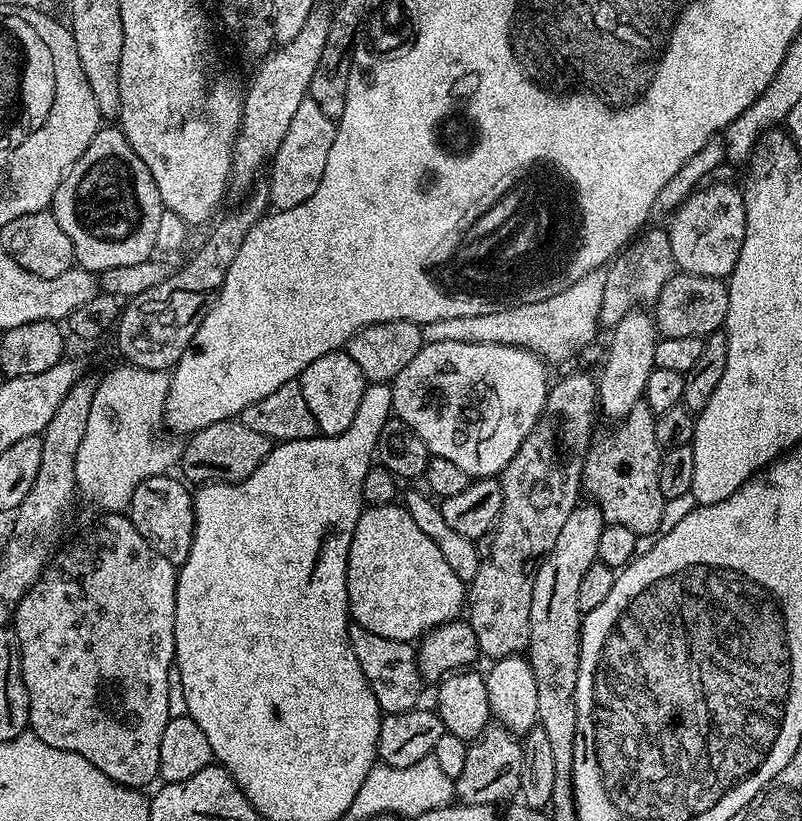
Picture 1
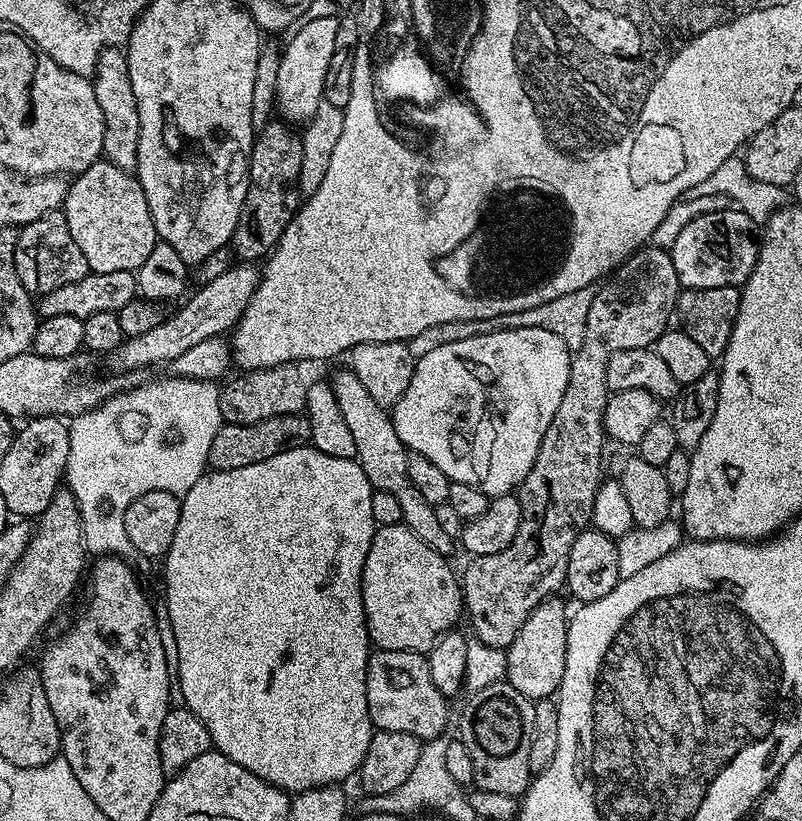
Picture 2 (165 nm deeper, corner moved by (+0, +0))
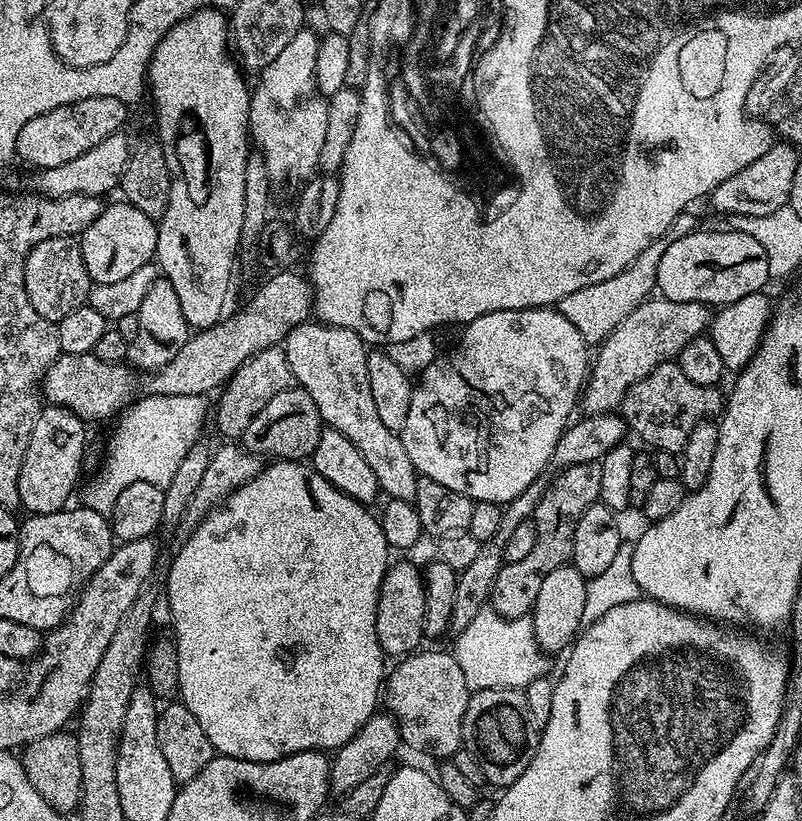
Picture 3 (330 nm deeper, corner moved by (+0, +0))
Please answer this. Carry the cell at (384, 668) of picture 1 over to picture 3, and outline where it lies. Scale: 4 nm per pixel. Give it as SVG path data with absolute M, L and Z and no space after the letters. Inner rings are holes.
M417 650L401 659L400 664L396 669L389 671L386 676L386 704L388 700L387 711L396 720L396 725L400 727L400 738L405 749L413 748L416 752L421 752L424 756L444 756L440 758L450 758L464 743L462 738L462 726L464 725L464 715L466 714L466 706L468 705L468 698L470 691L466 684L465 675L462 674L462 669L456 661L451 651L446 652L424 652L425 650Z

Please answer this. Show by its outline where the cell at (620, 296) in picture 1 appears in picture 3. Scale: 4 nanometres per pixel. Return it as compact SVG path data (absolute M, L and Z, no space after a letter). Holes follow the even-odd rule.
M599 463L572 465L557 471L555 476L537 504L534 550L530 550L522 562L505 564L498 570L498 578L494 578L490 607L505 619L520 619L531 613L544 579L572 559L574 526L578 526L578 518L582 518L584 511L600 499L602 470Z

